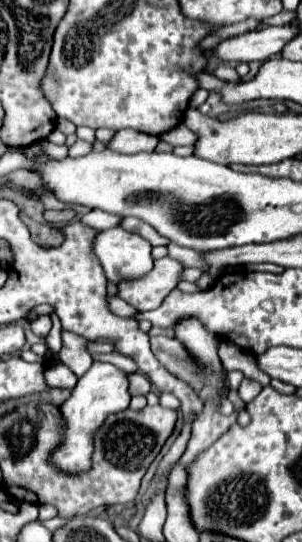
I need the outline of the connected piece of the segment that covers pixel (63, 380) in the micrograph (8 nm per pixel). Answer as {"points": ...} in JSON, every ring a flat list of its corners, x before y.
{"points":[[58,363,58,365,52,365,46,369,46,383,50,387,62,387,62,389,74,389,78,377,64,365,64,363]]}

